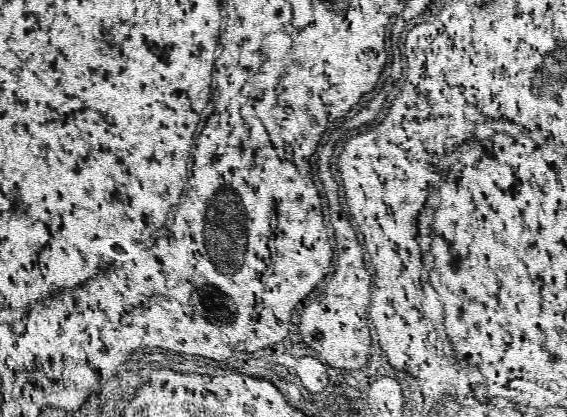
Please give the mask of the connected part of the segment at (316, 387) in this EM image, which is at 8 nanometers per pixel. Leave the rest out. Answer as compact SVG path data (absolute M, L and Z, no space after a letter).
M301 357L295 367L295 373L299 375L303 387L309 393L321 393L329 383L327 373L325 373L325 365L313 357Z

